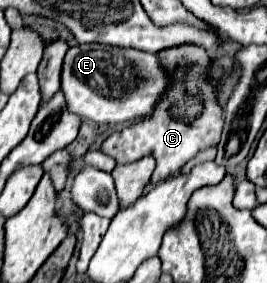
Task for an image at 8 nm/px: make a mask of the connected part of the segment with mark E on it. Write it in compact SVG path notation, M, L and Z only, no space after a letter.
M76 44L70 46L62 64L62 92L66 98L66 108L72 114L98 124L116 124L150 114L164 86L166 74L162 72L156 56L132 48L126 50L106 44Z

